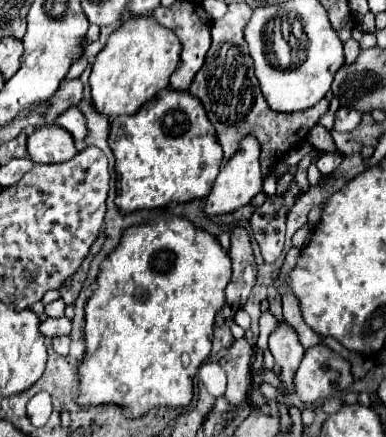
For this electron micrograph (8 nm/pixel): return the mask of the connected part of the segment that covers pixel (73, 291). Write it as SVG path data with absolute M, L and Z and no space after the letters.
M87 257L87 259L83 261L81 269L79 269L69 281L65 281L65 285L59 289L61 299L65 301L65 305L73 305L73 301L77 299L77 295L79 295L79 291L81 291L81 287L83 287L83 281L85 281L85 277L87 277L89 263L91 263L91 257Z

